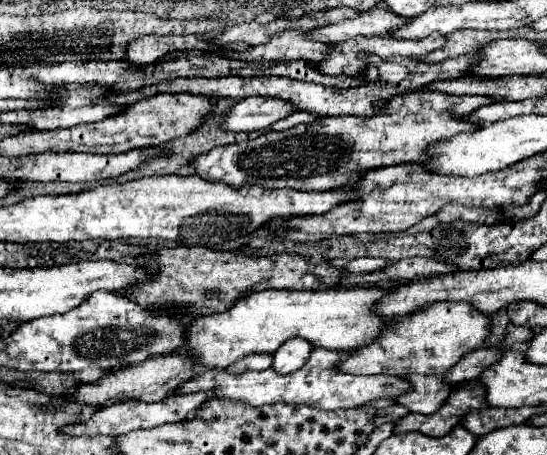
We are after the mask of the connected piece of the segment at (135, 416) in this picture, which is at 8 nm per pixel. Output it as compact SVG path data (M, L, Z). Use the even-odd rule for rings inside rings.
M198 391L198 393L190 393L190 395L170 395L170 399L162 399L162 401L156 401L156 403L120 401L120 403L114 403L114 405L98 410L88 421L80 421L80 423L62 427L62 433L66 433L66 435L82 435L82 433L100 435L100 433L104 433L104 435L116 437L116 435L130 433L130 431L136 431L136 429L152 429L152 427L158 427L158 425L164 425L164 423L178 423L178 421L184 421L208 397L210 397L210 393Z

